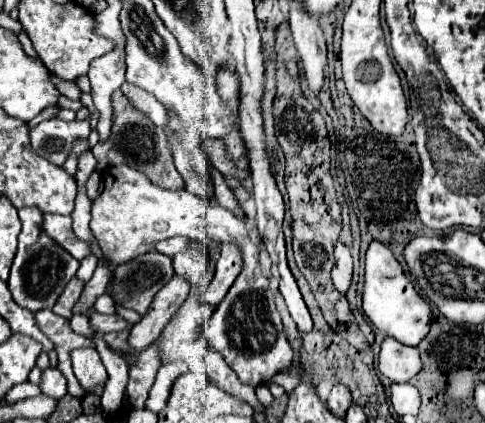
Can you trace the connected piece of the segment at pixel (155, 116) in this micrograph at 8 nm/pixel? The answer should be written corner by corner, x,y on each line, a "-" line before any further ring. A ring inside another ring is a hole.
125,82
125,84
121,86
121,90
123,90
123,94
127,94
127,98
131,98
131,102
133,102
139,110
143,110
157,126
165,126
165,124
167,124
167,110
163,108
163,104
161,104
153,94
149,94
147,90
143,90
143,88
139,88
139,86
131,84
131,82

